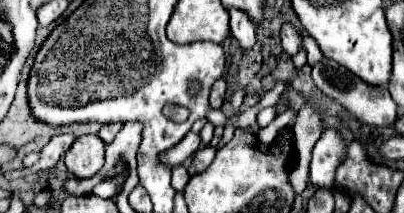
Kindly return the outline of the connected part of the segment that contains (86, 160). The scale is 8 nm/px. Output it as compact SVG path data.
M81 135L65 153L65 165L77 179L89 179L103 167L105 143L97 135Z

